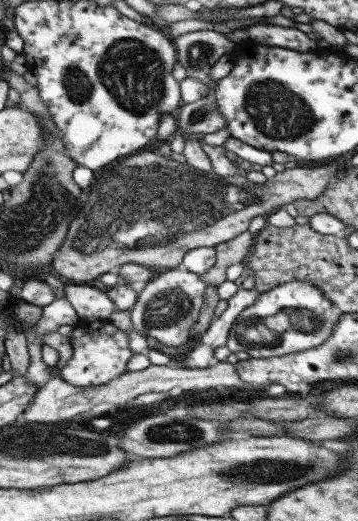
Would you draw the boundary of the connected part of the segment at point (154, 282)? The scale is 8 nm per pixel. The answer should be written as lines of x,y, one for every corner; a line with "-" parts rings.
180,267
158,274
138,288
137,298
129,309
134,331
144,336
154,337
158,343
168,347
180,347
193,335
199,311
204,301
206,284
199,275

